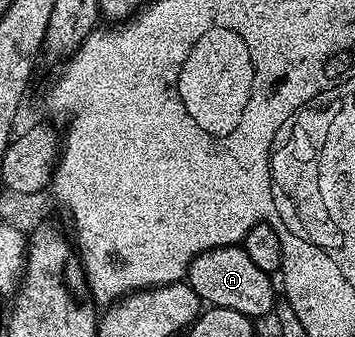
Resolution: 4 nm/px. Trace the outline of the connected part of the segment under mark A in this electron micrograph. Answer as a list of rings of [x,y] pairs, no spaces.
[[[225,245],[219,249],[209,249],[198,253],[186,272],[185,280],[196,291],[203,303],[210,307],[228,307],[240,311],[251,319],[266,317],[275,312],[276,296],[271,274],[260,271],[252,259],[248,259],[245,248],[238,245]]]

